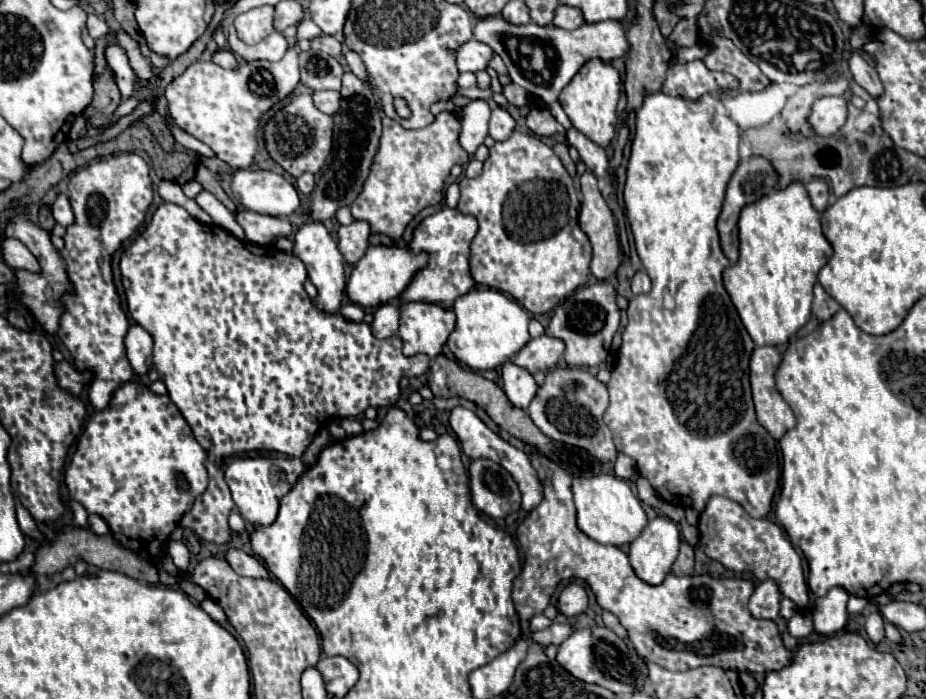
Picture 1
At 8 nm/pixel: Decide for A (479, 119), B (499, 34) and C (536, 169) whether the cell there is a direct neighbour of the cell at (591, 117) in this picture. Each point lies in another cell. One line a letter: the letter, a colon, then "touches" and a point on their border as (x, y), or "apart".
A: apart
B: touches (570, 81)
C: apart

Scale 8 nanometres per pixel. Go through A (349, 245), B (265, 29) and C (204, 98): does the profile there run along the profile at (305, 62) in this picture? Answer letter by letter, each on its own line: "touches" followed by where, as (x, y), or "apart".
A: apart
B: apart
C: touches (298, 65)

